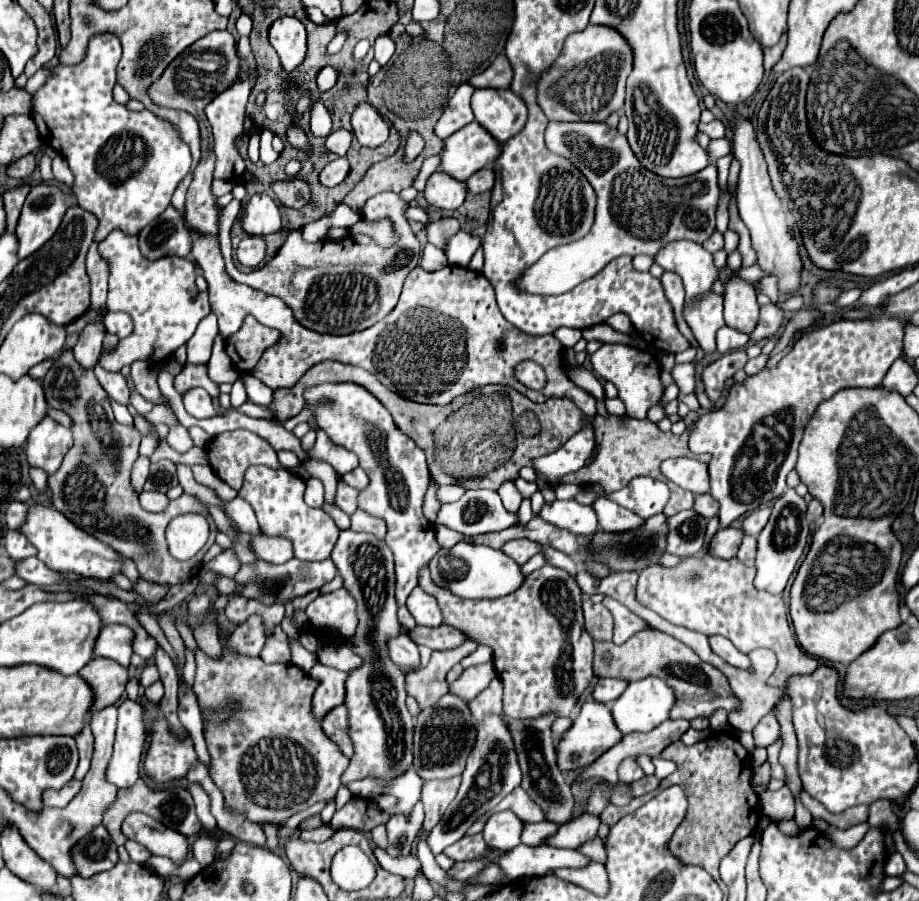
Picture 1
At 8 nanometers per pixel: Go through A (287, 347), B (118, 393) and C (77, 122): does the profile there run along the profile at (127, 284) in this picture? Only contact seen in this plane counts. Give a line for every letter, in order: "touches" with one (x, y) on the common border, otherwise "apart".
A: touches (194, 263)
B: touches (108, 370)
C: touches (121, 230)

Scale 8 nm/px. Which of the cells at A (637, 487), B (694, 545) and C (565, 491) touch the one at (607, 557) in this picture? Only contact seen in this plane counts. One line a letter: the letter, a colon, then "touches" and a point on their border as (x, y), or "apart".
A: touches (654, 514)
B: touches (667, 533)
C: apart

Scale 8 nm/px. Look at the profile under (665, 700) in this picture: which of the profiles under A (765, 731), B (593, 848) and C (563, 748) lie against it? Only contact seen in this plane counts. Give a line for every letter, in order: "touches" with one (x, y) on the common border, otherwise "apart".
A: apart
B: apart
C: touches (615, 721)

